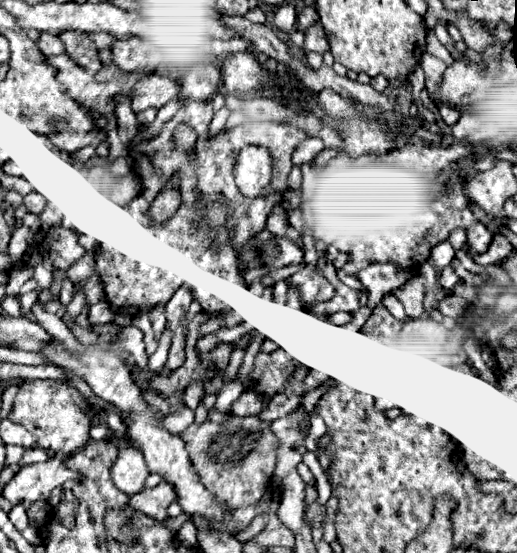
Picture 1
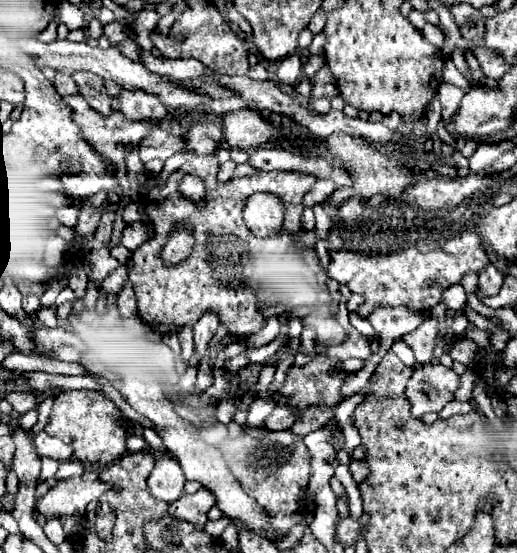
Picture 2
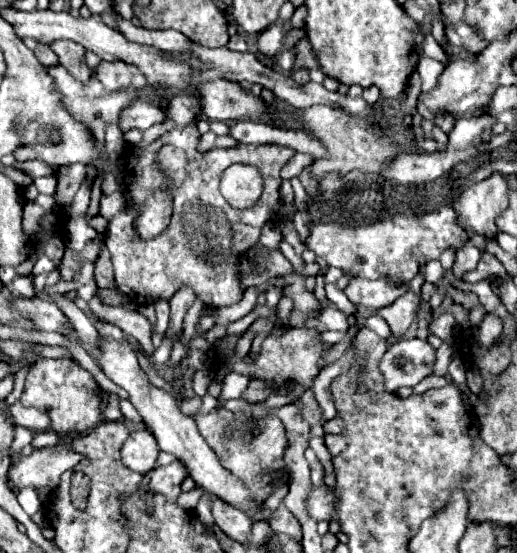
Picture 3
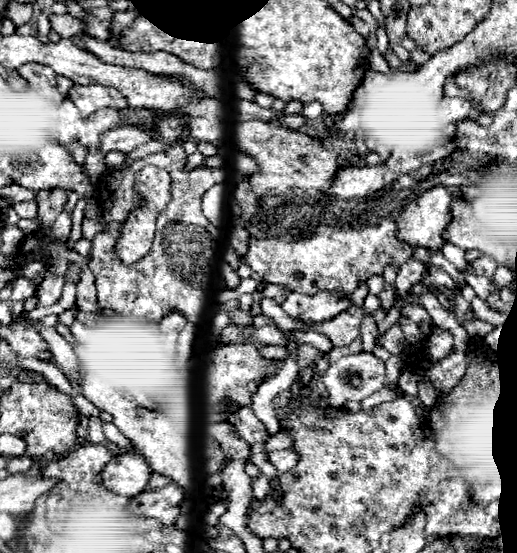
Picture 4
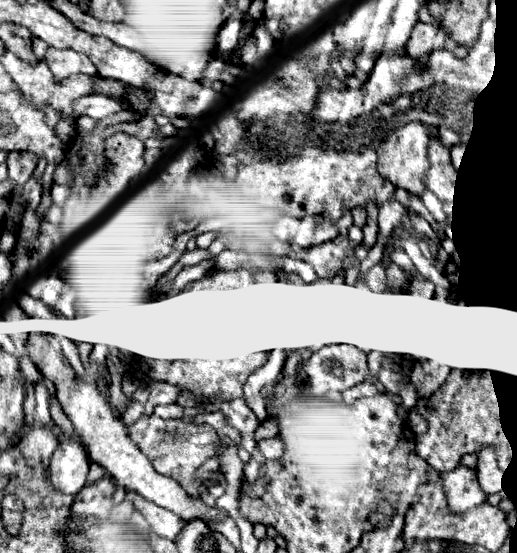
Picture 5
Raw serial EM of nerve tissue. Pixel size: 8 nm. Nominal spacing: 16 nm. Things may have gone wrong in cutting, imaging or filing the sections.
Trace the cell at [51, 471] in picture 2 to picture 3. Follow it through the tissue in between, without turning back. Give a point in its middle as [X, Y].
[23, 437]

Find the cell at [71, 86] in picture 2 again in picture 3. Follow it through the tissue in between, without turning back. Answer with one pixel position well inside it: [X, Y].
[49, 58]

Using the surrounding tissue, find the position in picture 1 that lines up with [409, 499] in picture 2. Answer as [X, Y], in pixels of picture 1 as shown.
[373, 488]

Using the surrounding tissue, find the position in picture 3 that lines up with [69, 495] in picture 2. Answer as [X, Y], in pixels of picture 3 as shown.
[44, 465]

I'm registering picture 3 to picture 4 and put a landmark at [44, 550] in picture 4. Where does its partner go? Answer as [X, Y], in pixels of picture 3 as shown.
[67, 526]

